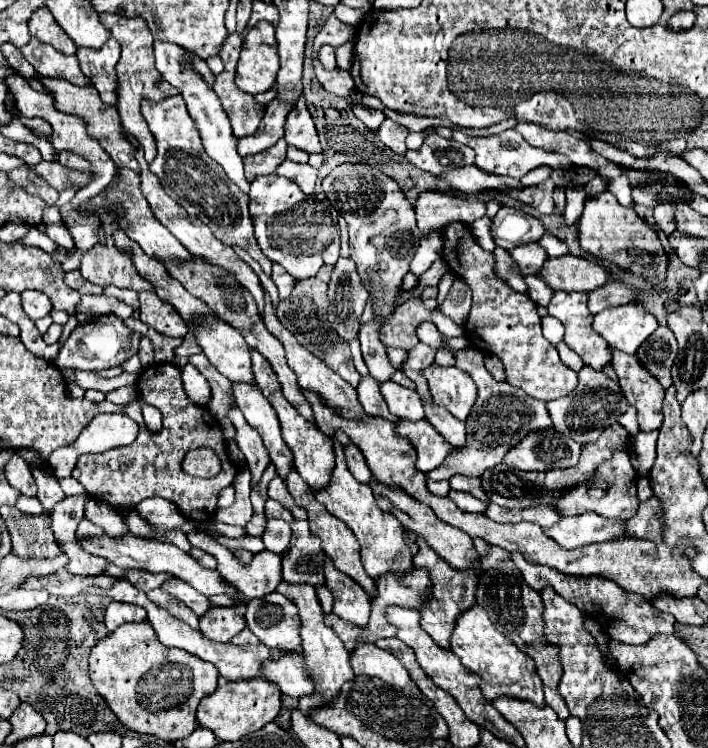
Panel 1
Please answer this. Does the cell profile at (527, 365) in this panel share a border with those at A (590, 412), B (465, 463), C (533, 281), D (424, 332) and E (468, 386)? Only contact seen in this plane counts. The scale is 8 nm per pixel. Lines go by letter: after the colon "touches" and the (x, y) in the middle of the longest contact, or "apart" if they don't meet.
A: touches (567, 394)
B: touches (524, 391)
C: touches (531, 299)
D: touches (467, 338)
E: apart

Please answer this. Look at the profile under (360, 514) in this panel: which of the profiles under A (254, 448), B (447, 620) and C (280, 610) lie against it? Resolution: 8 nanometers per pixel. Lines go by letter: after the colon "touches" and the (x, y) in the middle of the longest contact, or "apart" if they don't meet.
A: apart
B: touches (415, 550)
C: apart

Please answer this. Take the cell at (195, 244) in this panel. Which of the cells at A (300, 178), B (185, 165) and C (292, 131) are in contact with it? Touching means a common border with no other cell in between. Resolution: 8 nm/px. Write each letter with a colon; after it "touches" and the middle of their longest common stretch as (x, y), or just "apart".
A: apart
B: touches (186, 210)
C: apart

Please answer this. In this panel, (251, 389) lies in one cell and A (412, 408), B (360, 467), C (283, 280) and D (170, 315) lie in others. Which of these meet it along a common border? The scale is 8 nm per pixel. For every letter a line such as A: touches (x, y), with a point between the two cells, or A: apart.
A: apart
B: apart
C: apart
D: apart

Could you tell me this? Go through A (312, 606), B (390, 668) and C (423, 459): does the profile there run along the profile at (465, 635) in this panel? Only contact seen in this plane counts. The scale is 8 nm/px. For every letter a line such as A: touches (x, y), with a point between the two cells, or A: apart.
A: apart
B: apart
C: apart

